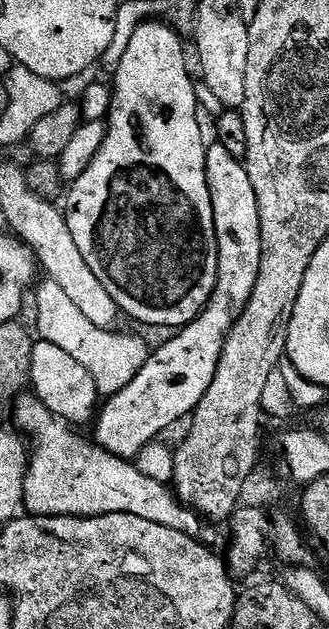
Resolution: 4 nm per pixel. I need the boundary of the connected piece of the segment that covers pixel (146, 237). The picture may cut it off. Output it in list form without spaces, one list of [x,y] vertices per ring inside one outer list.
[[[151,20],[138,26],[132,40],[128,40],[128,48],[124,48],[124,56],[118,69],[113,71],[112,97],[110,99],[110,116],[106,127],[106,139],[97,153],[97,158],[69,187],[70,210],[65,211],[66,223],[72,232],[72,240],[76,240],[76,248],[80,248],[80,256],[88,260],[88,268],[92,268],[96,280],[108,288],[108,296],[117,304],[119,311],[146,326],[174,326],[181,328],[194,321],[205,310],[210,297],[218,283],[218,241],[214,227],[214,213],[210,189],[206,179],[207,139],[202,139],[202,126],[198,123],[198,94],[194,91],[194,82],[190,79],[190,70],[186,67],[186,50],[178,40],[179,33],[165,21]]]

